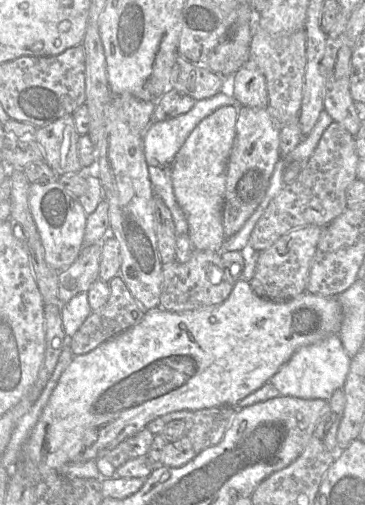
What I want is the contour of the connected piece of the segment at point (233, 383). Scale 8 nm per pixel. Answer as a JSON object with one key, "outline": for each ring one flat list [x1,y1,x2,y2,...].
{"outline":[[241,278,234,283,231,293,220,304,185,312,171,312,161,307,147,310,143,319,137,325,107,340,92,351,73,357,69,366,61,374,46,406,43,408,39,420,23,447,22,460,29,460,32,462,33,468,39,468,42,481,49,476,62,476,58,474,57,470,68,464,96,460,100,455,113,449,119,443,146,427,153,419,162,417,167,413,179,410,196,411,217,406,232,406,236,408,240,400,269,382,279,368,299,348,317,343,329,335,337,334,341,320,342,310,336,297,323,297,305,291,288,301,273,302,257,296,253,292,250,283]]}

